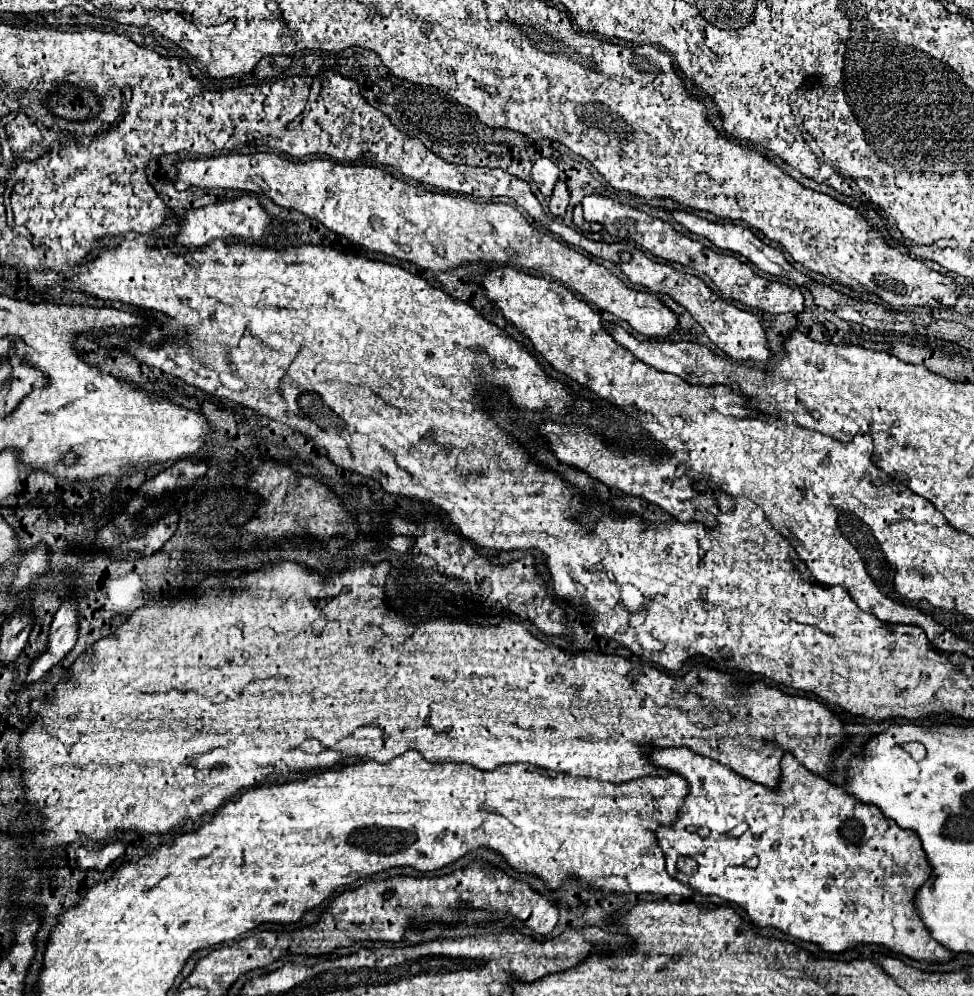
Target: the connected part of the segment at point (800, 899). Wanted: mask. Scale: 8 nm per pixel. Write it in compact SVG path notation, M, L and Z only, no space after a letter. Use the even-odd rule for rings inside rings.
M641 744L641 752L651 760L653 766L665 768L665 770L669 770L673 774L679 774L681 778L687 780L687 786L689 786L689 794L683 800L683 806L681 806L681 810L677 814L677 820L673 824L659 826L655 830L657 842L659 842L663 854L667 856L667 874L671 878L691 886L699 894L715 894L715 896L719 896L719 898L723 898L727 902L733 902L733 904L745 908L747 914L751 916L751 920L757 926L779 928L779 930L783 930L785 934L789 934L793 938L819 944L825 952L845 952L845 950L855 948L859 944L881 944L881 946L889 948L891 952L899 952L899 954L905 954L909 958L925 960L925 962L931 962L931 960L945 962L945 960L953 958L951 950L947 950L945 946L937 944L937 940L933 940L929 936L927 928L921 926L917 910L913 908L913 896L915 896L917 888L929 878L929 864L925 860L925 854L923 854L923 848L921 848L921 840L913 830L903 830L891 818L885 818L877 806L863 804L855 796L847 794L843 788L839 788L839 786L831 784L829 780L809 772L803 764L799 764L795 760L795 756L791 752L785 752L783 758L781 758L781 778L779 778L779 786L777 788L767 788L767 786L763 786L759 782L747 780L743 776L737 776L737 772L733 772L731 768L727 768L727 766L723 766L719 762L713 762L709 758L697 756L689 748L683 748L683 746L679 746L679 748L653 748L649 744ZM741 822L747 822L749 830L745 834L741 834L741 836L731 836L731 830Z

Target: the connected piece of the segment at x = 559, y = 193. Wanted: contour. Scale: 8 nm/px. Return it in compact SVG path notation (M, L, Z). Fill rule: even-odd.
M557 182L555 188L553 188L553 194L551 194L551 200L549 200L549 212L553 216L563 216L565 210L567 210L567 204L569 204L569 190L565 186L565 182Z

